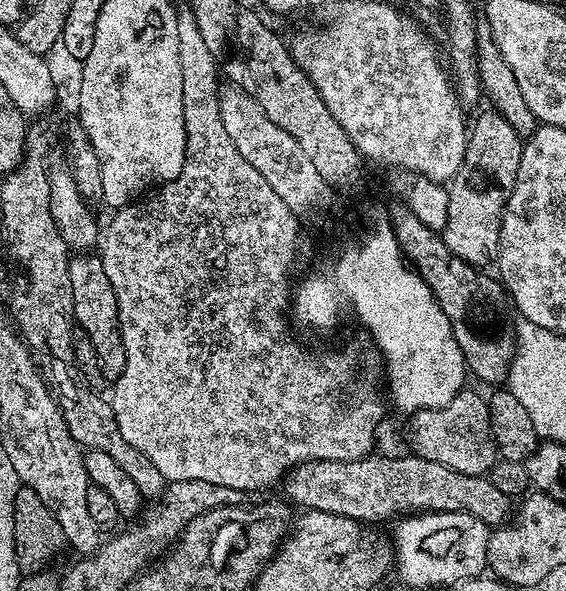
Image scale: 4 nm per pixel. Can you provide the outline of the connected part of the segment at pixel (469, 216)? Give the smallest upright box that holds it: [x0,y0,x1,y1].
[440,110,524,267]

